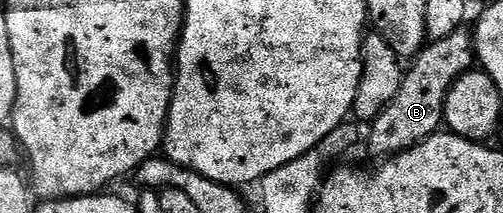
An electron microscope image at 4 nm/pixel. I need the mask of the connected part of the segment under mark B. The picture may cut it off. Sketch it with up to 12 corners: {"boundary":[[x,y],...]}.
{"boundary":[[465,28],[422,46],[369,122],[395,157],[443,128],[446,96],[475,68]]}

